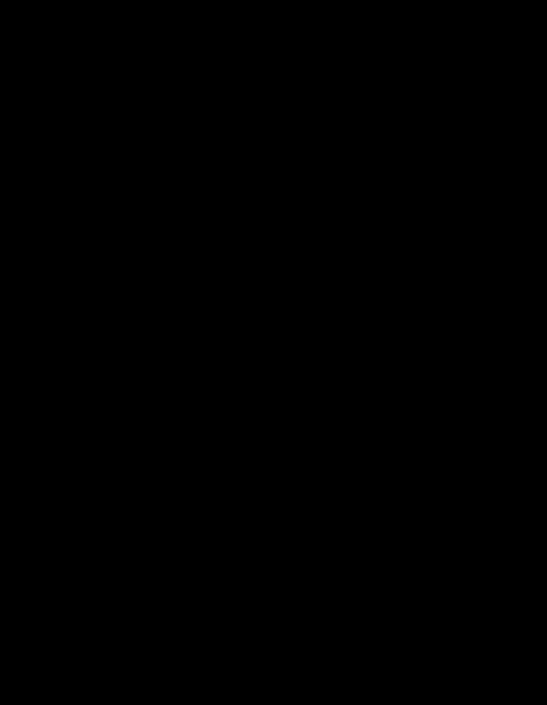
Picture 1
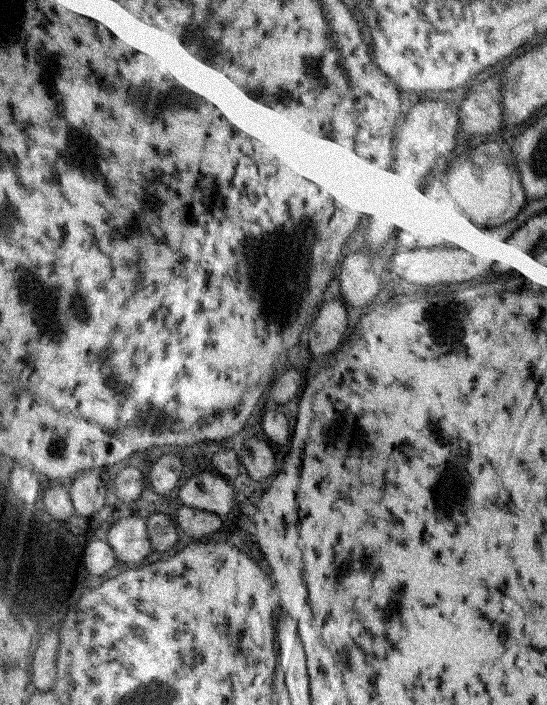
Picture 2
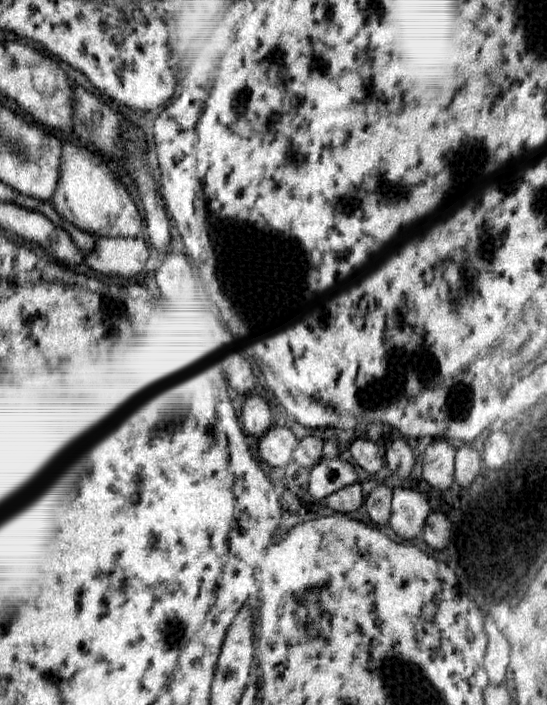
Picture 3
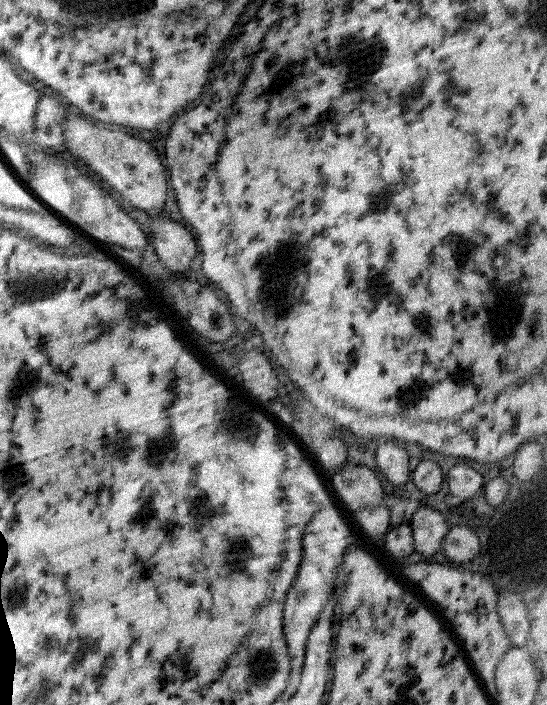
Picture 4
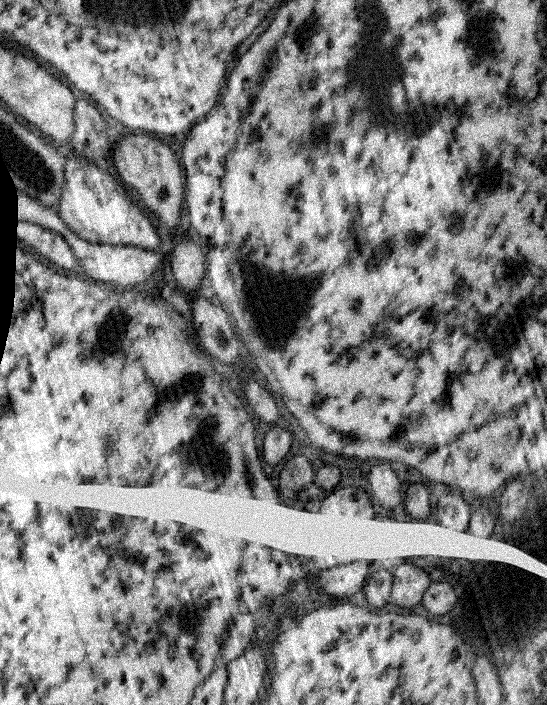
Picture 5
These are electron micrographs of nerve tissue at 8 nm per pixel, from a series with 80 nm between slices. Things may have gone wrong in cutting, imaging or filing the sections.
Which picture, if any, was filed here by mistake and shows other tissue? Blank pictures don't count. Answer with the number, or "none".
none

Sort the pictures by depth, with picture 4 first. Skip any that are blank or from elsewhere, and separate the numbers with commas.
4, 5, 2, 3

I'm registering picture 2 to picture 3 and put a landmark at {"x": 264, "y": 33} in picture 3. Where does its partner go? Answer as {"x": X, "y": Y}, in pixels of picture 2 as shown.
{"x": 285, "y": 1}

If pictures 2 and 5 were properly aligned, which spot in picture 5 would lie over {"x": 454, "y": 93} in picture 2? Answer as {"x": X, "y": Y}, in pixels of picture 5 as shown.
{"x": 130, "y": 129}

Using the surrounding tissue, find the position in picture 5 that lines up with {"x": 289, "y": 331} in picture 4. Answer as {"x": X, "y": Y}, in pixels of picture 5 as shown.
{"x": 286, "y": 364}

